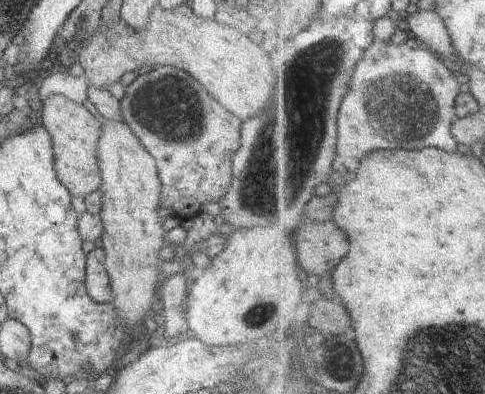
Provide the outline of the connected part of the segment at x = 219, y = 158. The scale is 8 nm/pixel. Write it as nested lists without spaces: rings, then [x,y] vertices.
[[[158,67],[150,71],[150,75],[139,74],[138,79],[125,87],[125,94],[119,102],[126,125],[134,131],[142,147],[156,159],[161,181],[161,207],[173,210],[179,220],[190,219],[201,213],[202,205],[219,202],[228,193],[233,175],[230,161],[240,147],[240,121],[216,103],[198,81],[176,67]]]

